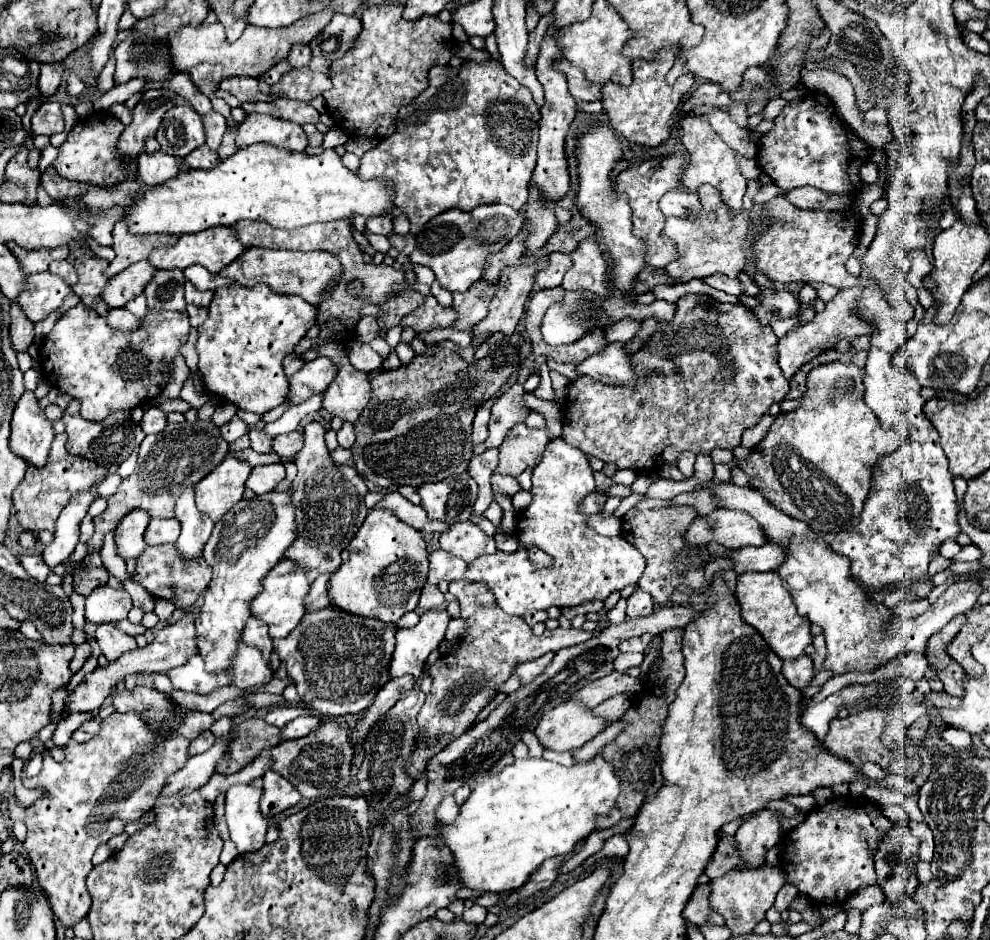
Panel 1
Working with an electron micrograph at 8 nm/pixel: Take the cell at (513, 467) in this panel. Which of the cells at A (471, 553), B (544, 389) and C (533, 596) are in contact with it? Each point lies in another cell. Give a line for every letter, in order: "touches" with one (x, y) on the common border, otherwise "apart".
A: apart
B: apart
C: touches (542, 454)

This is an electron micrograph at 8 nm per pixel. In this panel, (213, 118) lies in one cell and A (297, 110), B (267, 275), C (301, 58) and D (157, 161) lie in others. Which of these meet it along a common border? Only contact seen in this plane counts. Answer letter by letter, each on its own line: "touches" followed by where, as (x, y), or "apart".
A: apart
B: apart
C: apart
D: apart

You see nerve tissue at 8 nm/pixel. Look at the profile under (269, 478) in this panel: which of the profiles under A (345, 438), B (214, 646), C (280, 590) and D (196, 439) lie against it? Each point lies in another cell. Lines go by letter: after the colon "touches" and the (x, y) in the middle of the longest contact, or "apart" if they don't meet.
A: apart
B: touches (264, 493)
C: apart
D: apart

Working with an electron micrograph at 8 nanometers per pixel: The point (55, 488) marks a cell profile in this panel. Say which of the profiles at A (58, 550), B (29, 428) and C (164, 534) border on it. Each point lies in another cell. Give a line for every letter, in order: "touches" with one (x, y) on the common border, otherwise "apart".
A: touches (66, 505)
B: touches (47, 456)
C: apart

